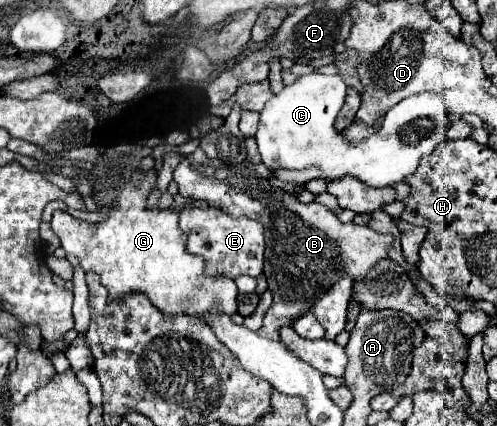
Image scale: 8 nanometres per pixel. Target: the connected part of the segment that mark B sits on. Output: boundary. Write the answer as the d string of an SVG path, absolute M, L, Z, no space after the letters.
M196 149L190 157L180 159L174 179L180 185L182 197L192 197L206 201L208 205L222 207L232 217L250 217L270 225L264 275L274 301L266 311L259 333L271 340L279 339L278 329L282 325L290 325L296 315L310 311L314 303L340 279L340 273L348 273L354 281L360 281L368 269L376 265L376 261L388 257L386 251L392 243L390 235L380 235L370 227L360 227L354 223L340 223L324 205L304 205L296 197L288 197L282 189L270 185L268 179L256 177L256 173L246 165L228 165L220 159L210 159L202 149Z

